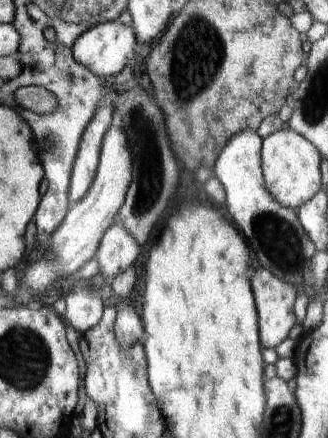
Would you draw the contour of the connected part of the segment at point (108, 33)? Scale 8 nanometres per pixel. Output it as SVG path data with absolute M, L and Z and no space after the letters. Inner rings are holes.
M118 20L101 22L87 29L83 34L80 34L72 46L74 59L80 65L90 69L91 74L102 79L119 74L125 66L132 65L137 51L138 44L132 28L121 24Z

